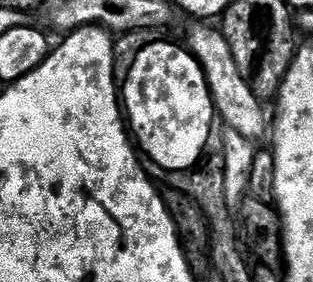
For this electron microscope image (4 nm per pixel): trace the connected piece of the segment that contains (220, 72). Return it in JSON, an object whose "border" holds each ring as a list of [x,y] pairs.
{"border":[[[198,22],[191,30],[186,41],[187,49],[192,51],[201,66],[208,80],[208,86],[211,88],[212,100],[216,106],[219,119],[229,129],[246,136],[253,142],[259,141],[266,132],[266,116],[262,108],[261,99],[253,94],[253,90],[246,84],[245,78],[238,71],[238,64],[234,61],[234,54],[230,51],[230,46],[225,40],[221,29],[216,30],[208,27],[211,25]]]}

